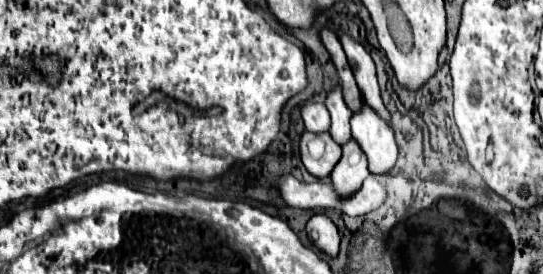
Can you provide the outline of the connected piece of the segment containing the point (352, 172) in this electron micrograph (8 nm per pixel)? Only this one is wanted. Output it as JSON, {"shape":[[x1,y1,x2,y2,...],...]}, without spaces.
{"shape":[[351,138,343,144,343,156,331,172,331,182,341,196,349,196,351,192,355,192,355,188,359,188,359,184,363,184,369,174,371,172,367,168,367,156,359,148,359,144,355,144,355,138]]}

